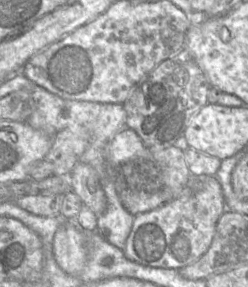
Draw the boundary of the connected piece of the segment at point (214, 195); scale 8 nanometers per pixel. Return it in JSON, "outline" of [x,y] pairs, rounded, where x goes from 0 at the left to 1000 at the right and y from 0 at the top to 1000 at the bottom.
{"outline":[[[774,610],[722,690],[540,753],[500,889],[556,920],[633,934],[722,941],[782,920],[847,864],[871,780],[911,732],[895,652],[871,610]]]}

